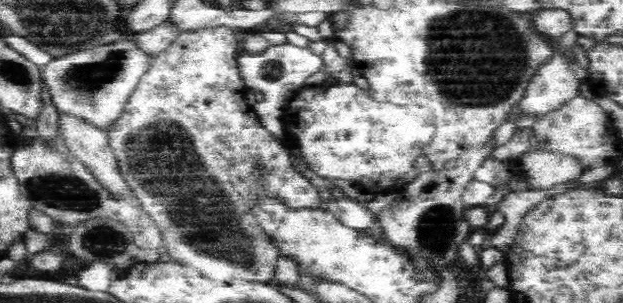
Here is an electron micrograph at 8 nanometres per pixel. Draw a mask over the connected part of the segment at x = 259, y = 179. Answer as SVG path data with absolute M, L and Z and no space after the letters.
M227 25L201 26L197 29L185 30L173 43L165 46L153 59L125 102L122 112L115 121L106 127L108 147L113 152L114 163L118 173L122 177L126 188L132 193L132 197L141 206L141 209L155 222L161 231L164 247L173 262L196 269L203 276L214 277L215 280L228 280L237 278L241 281L271 282L273 281L277 257L280 255L280 245L276 239L270 237L263 224L258 219L258 209L261 202L274 200L279 202L286 211L305 211L305 209L323 210L323 199L319 195L319 188L313 185L313 181L307 177L305 171L301 171L293 161L294 148L289 147L284 141L269 133L259 121L254 108L249 106L245 95L248 88L242 80L237 63L239 51L236 48L240 38L237 32Z

